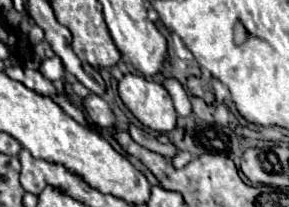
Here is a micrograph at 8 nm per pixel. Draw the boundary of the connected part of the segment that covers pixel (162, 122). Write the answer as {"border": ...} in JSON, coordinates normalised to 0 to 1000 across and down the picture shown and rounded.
{"border":[[[436,357],[408,396],[408,454],[429,512],[478,589],[540,638],[588,638],[609,609],[609,531],[574,425],[498,367]]]}

